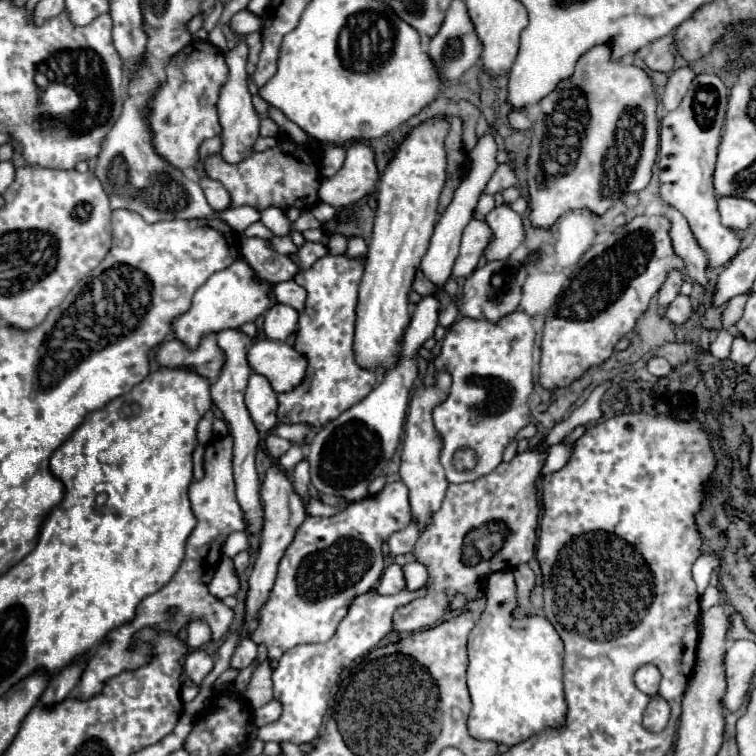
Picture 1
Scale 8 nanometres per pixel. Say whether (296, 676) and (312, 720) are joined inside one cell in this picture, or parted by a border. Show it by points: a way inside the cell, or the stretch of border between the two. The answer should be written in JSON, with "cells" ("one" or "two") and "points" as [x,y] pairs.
{"cells":"one","points":[[305,682]]}

